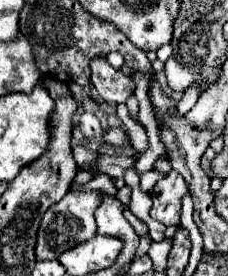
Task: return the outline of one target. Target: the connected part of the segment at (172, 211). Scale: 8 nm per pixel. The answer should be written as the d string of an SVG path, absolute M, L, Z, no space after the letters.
M171 171L163 179L159 179L151 191L153 207L151 217L161 221L163 225L177 225L181 217L181 199L189 193L185 179Z

